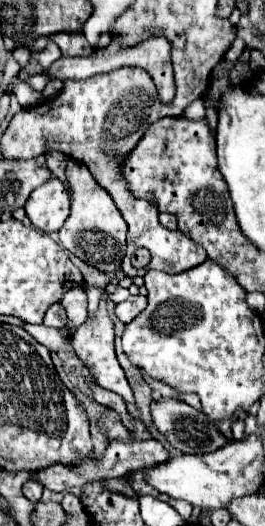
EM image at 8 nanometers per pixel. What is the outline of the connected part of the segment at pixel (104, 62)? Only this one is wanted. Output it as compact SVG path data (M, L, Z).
M114 36L112 42L106 48L98 48L92 56L86 56L86 58L60 58L60 60L56 60L48 68L48 74L50 74L50 78L58 78L58 80L66 80L66 78L80 80L80 78L88 78L88 76L94 76L94 74L118 70L118 68L124 68L124 66L140 66L140 68L150 72L154 84L158 86L158 72L170 72L172 70L170 50L172 50L172 46L170 46L168 38L164 38L164 36L148 36L148 38L144 38L142 42L138 42L134 46L128 46L128 44L122 42L120 36Z

